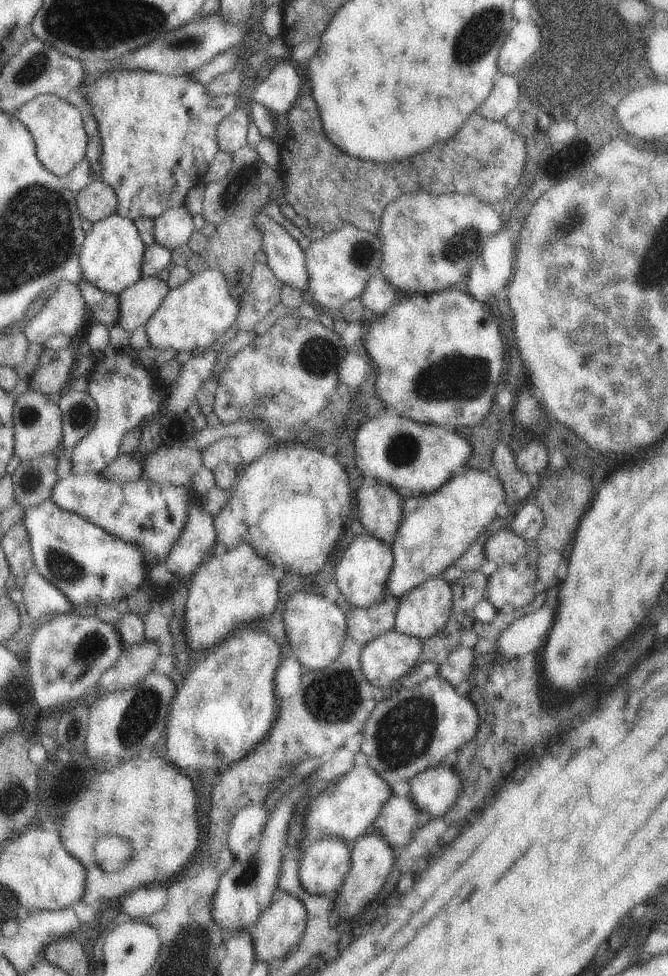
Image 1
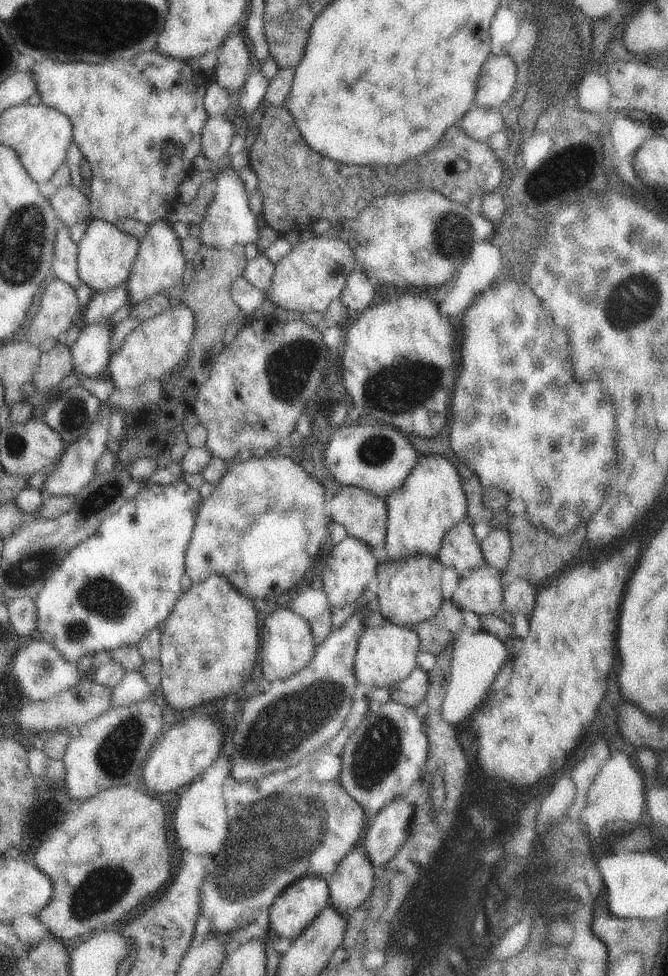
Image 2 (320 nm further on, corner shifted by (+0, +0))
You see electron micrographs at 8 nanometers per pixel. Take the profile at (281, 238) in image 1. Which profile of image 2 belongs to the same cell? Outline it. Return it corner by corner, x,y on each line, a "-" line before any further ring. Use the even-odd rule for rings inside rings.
231,170
230,174
218,173
214,176
214,180
217,185
212,202
208,205
204,216
199,222
199,239
205,245
215,249
231,249
234,245
245,246
249,242
256,243
260,236
257,229
259,217
254,215
249,208
249,197
237,172

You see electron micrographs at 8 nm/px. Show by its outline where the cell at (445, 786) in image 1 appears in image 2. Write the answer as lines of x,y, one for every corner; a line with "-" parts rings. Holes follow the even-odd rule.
404,796
392,801
384,810
381,810
369,825
366,825
363,845
365,855
372,863
376,877
384,873
385,866
396,856
401,846
407,841
410,834
410,824
414,807
404,800

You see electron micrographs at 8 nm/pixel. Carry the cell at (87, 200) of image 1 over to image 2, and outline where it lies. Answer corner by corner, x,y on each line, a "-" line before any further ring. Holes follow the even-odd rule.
68,184
59,189
48,189
47,195
60,224
67,228
90,219
91,202
78,187

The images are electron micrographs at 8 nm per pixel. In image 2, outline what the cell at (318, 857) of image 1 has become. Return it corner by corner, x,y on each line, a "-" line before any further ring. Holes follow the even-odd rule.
300,877
294,881
269,908
269,931
279,938
290,938
293,942
314,922
321,910
329,906
328,879
321,877

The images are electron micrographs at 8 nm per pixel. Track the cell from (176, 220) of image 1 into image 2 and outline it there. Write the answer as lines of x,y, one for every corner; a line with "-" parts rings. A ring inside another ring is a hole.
165,219
151,225
139,243
140,248
126,285
127,300
133,308
147,298
167,294
170,288
182,283
182,273
187,261
181,251
181,239
176,236
172,224

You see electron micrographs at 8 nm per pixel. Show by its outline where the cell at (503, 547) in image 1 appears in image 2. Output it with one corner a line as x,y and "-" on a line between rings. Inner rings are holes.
464,519
455,524
441,541
436,560
442,567
452,566
459,575
467,577
472,570
486,565
470,520

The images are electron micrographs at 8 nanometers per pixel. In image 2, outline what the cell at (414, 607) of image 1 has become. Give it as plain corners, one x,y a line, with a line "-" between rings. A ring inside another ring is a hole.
410,555
403,561
388,559
377,566
372,586
377,593
377,609
386,622
408,628
428,620
443,603
441,593
441,562
428,555

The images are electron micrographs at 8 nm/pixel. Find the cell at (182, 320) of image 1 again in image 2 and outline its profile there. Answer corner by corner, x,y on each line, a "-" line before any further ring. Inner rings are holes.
186,304
175,309
169,307
133,330
113,354
105,368
104,376
110,378
118,392
132,390
147,382
160,381
166,373
176,370
187,358
195,329
195,317

